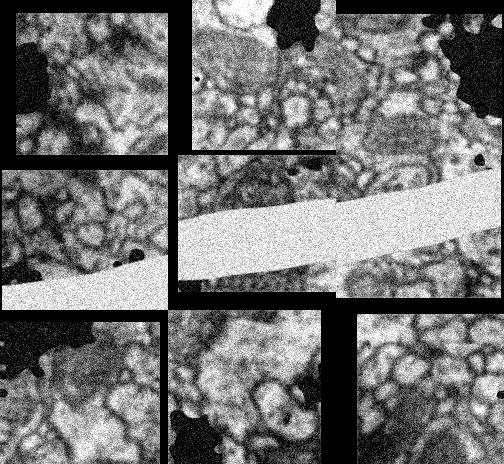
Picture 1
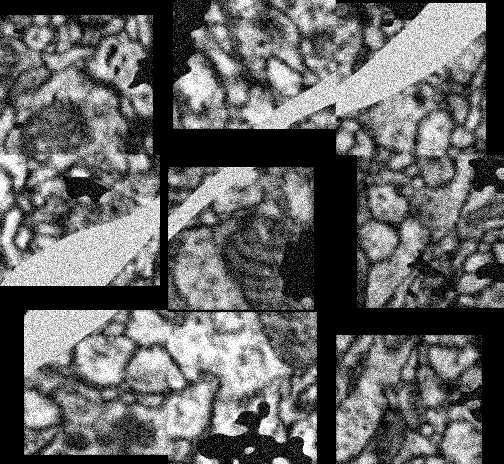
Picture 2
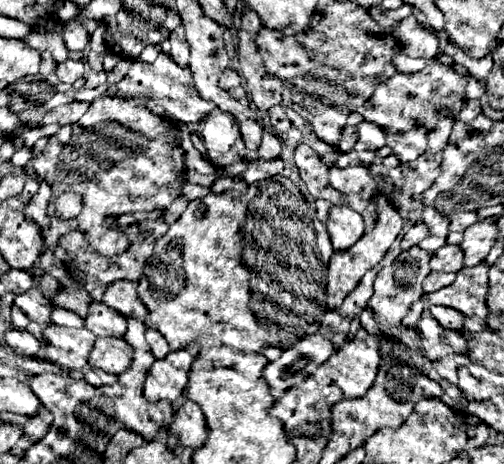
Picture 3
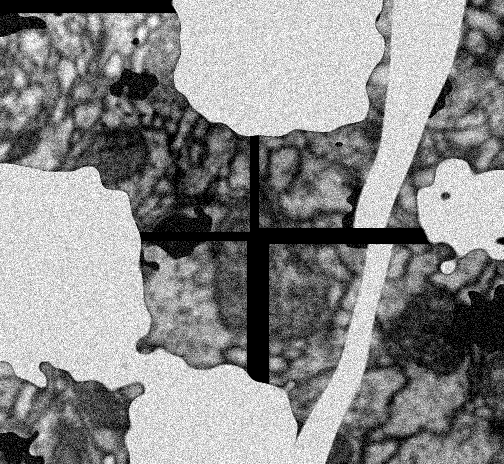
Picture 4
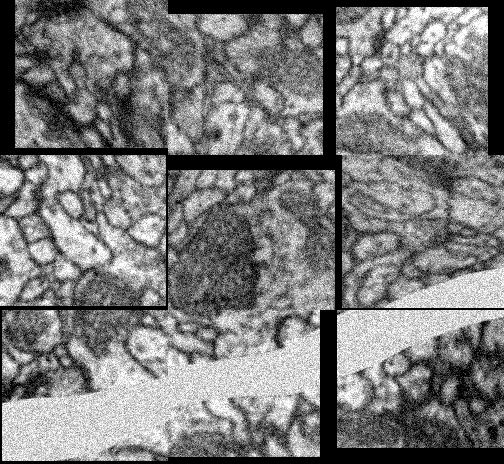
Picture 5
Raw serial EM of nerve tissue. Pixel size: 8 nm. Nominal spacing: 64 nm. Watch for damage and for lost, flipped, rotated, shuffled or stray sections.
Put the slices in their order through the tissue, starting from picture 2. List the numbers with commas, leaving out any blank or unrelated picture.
2, 3, 5, 1, 4

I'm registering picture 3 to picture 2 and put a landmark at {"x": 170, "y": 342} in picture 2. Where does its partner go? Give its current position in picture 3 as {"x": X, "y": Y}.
{"x": 157, "y": 317}

